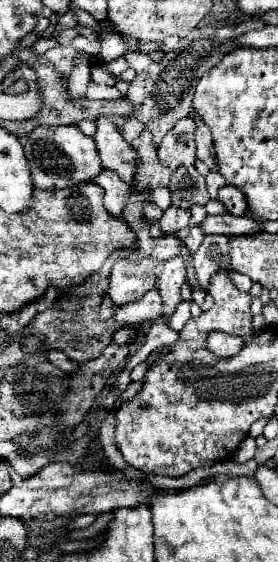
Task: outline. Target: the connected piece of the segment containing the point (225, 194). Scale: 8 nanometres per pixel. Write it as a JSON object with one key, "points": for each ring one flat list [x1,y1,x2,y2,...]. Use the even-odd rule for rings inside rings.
{"points":[[223,186,221,190,219,190,219,196,217,196,225,206,227,206,227,210,231,212,231,214,235,214,235,216,243,216,243,212,247,210,247,206,245,206,245,194,241,194,241,190,237,190,235,186]]}

